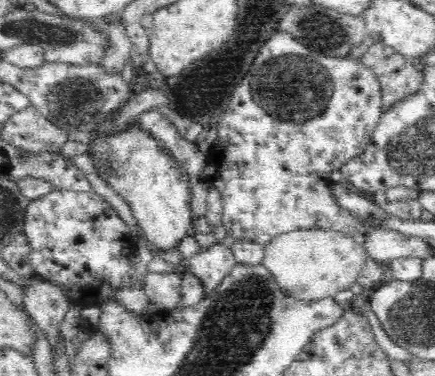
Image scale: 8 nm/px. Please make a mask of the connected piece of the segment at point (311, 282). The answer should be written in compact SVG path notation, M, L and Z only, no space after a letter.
M311 228L295 230L275 236L263 248L262 266L273 276L283 294L300 301L318 301L333 298L337 292L351 288L359 278L366 256L361 244L339 232Z

